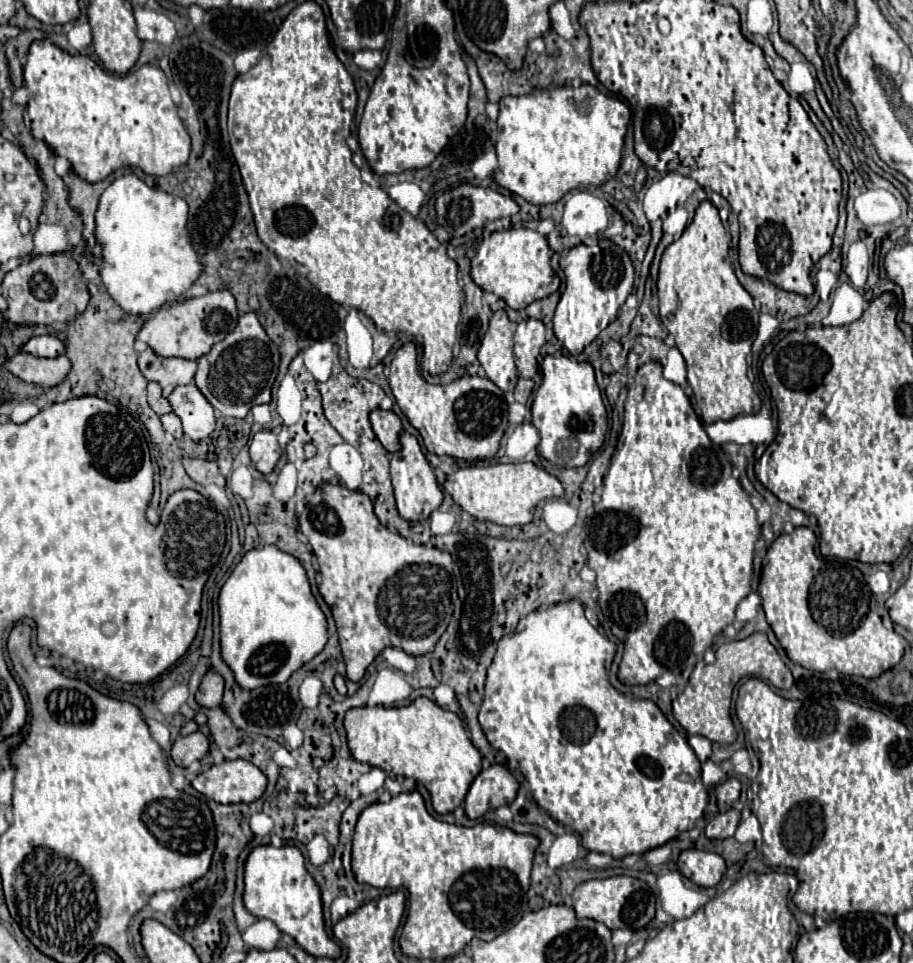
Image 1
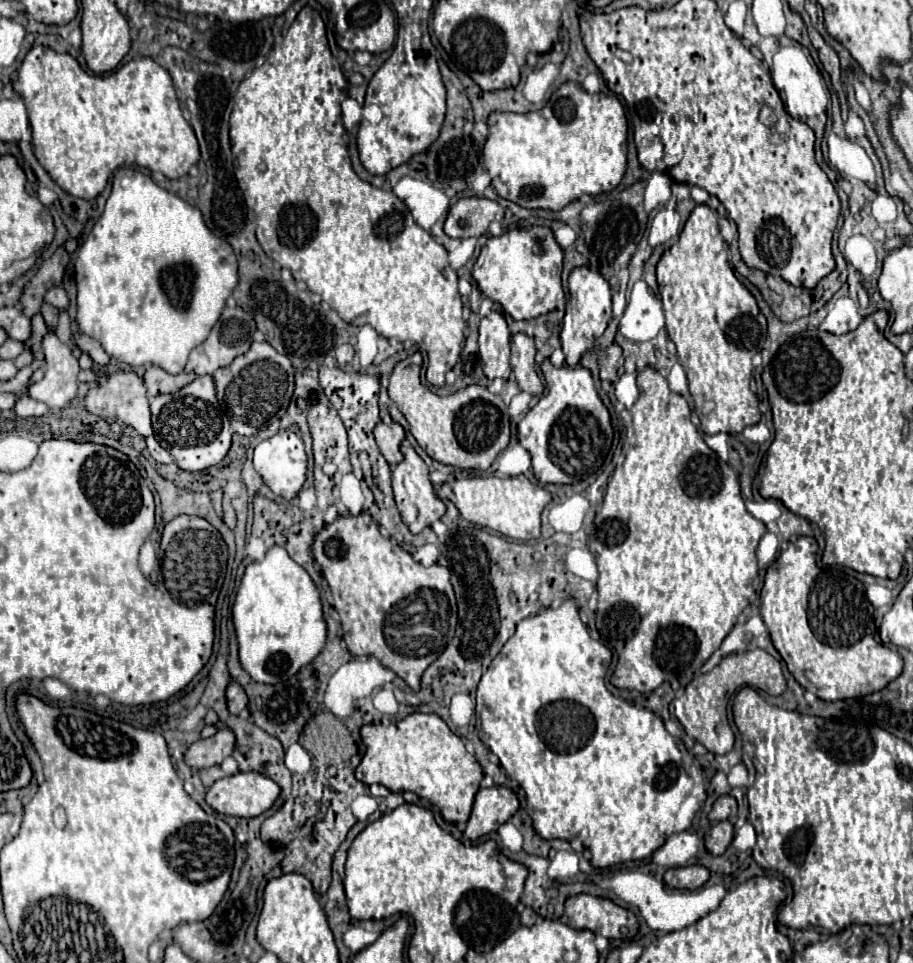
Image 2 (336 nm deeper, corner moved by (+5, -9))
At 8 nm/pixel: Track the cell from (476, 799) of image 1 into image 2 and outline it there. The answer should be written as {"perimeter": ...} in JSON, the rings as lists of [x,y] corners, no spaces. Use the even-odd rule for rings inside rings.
{"perimeter":[[[492,786],[478,790],[474,798],[474,808],[464,830],[468,840],[476,840],[488,832],[498,830],[500,824],[508,822],[518,810],[516,794],[506,786]]]}

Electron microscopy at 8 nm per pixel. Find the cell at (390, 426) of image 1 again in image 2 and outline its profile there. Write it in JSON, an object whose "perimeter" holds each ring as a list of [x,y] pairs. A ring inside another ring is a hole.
{"perimeter":[[[378,422],[378,426],[374,428],[374,438],[386,462],[394,468],[404,458],[400,452],[400,442],[404,440],[404,428],[396,422],[388,422],[388,424]]]}

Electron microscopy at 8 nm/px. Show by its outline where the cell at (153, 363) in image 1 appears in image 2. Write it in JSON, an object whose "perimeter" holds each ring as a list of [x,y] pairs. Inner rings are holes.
{"perimeter":[[[148,366],[144,372],[144,384],[148,388],[148,398],[154,398],[158,394],[174,394],[186,384],[190,384],[194,378],[196,374],[188,374],[188,372],[180,372],[172,376],[156,366]]]}

